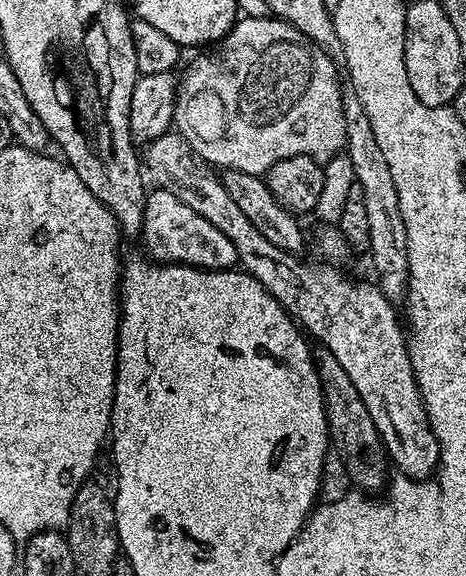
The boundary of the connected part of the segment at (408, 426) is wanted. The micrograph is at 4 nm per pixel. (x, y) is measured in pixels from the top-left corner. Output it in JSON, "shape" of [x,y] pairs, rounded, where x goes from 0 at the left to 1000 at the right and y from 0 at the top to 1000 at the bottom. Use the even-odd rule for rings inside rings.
{"shape":[[[367,227],[343,234],[311,257],[309,286],[318,300],[330,306],[328,319],[341,328],[369,332],[378,345],[395,345],[395,352],[403,352],[412,366],[438,373],[446,387],[472,394],[472,401],[481,401],[481,408],[498,415],[498,429],[506,429],[511,460],[554,486],[607,530],[633,559],[676,594],[685,592],[680,597],[689,604],[721,616],[721,630],[738,637],[738,646],[747,649],[747,658],[755,658],[764,679],[773,679],[773,693],[781,693],[781,707],[790,707],[790,720],[798,720],[798,734],[807,734],[807,748],[820,757],[820,773],[828,778],[830,795],[841,802],[843,813],[848,807],[861,826],[880,828],[888,835],[929,830],[940,811],[940,764],[923,740],[906,698],[906,682],[897,677],[897,661],[888,655],[888,639],[880,628],[876,585],[867,576],[856,542],[852,547],[845,540],[848,528],[820,510],[809,493],[794,490],[792,495],[785,488],[751,490],[732,474],[732,465],[706,457],[672,460],[665,453],[648,453],[657,450],[592,429],[592,422],[567,415],[567,408],[558,408],[558,401],[532,380],[532,373],[524,373],[524,366],[506,359],[498,339],[476,323],[470,302],[416,267],[414,255],[382,229]]]}

